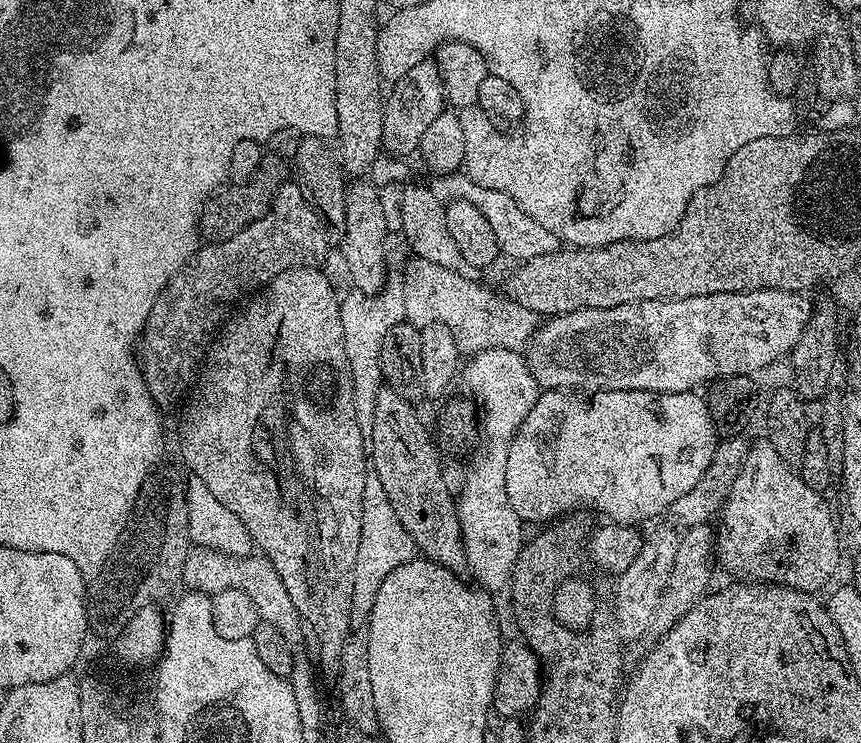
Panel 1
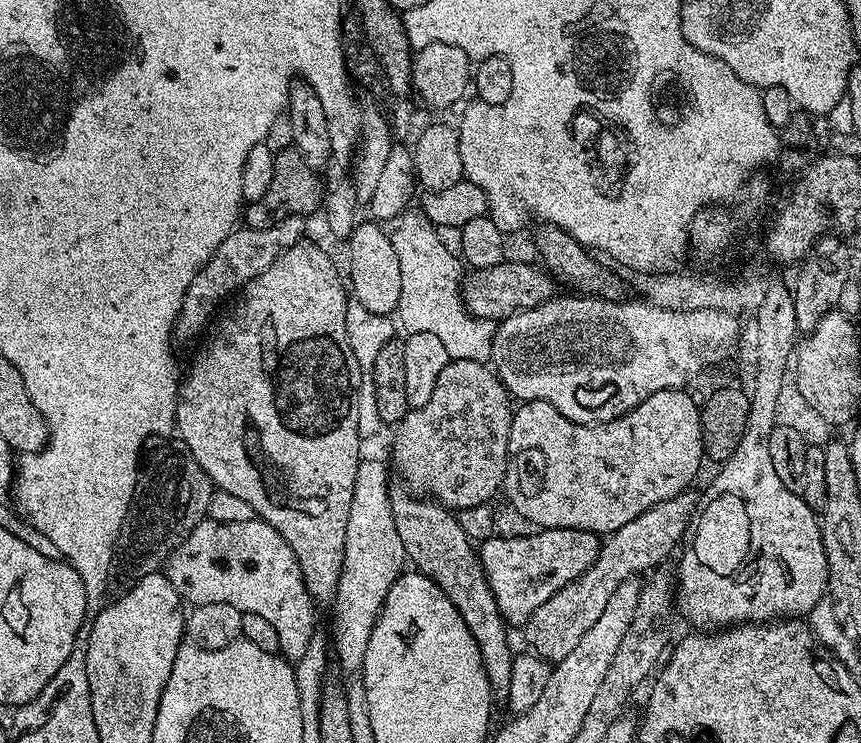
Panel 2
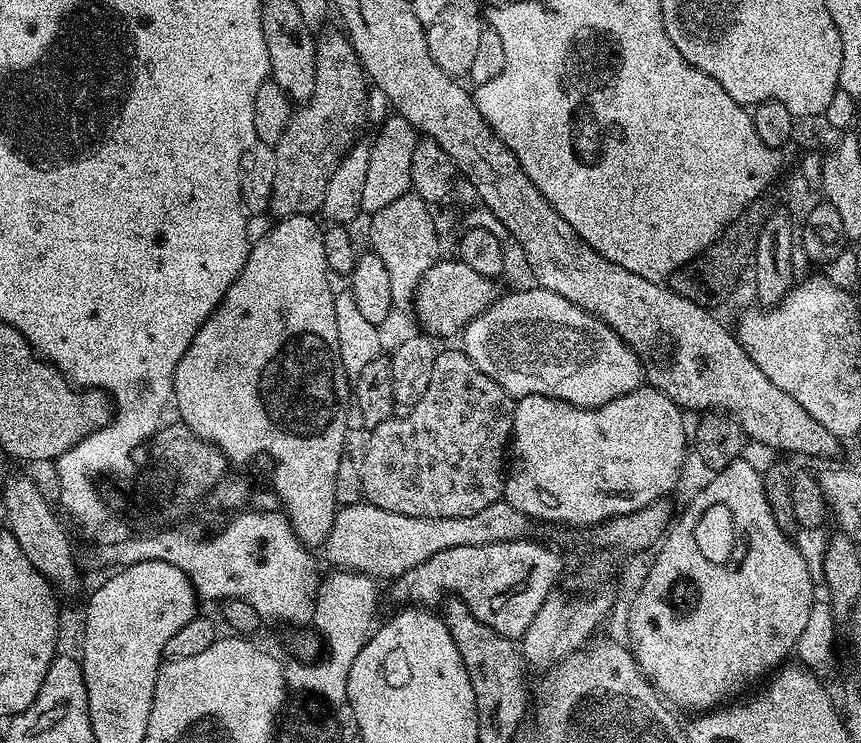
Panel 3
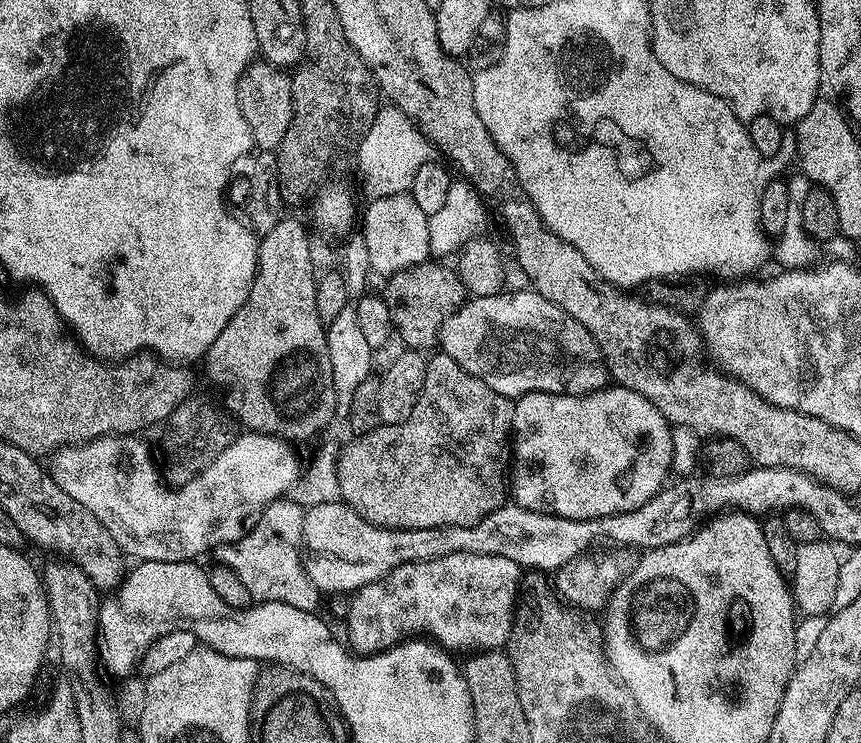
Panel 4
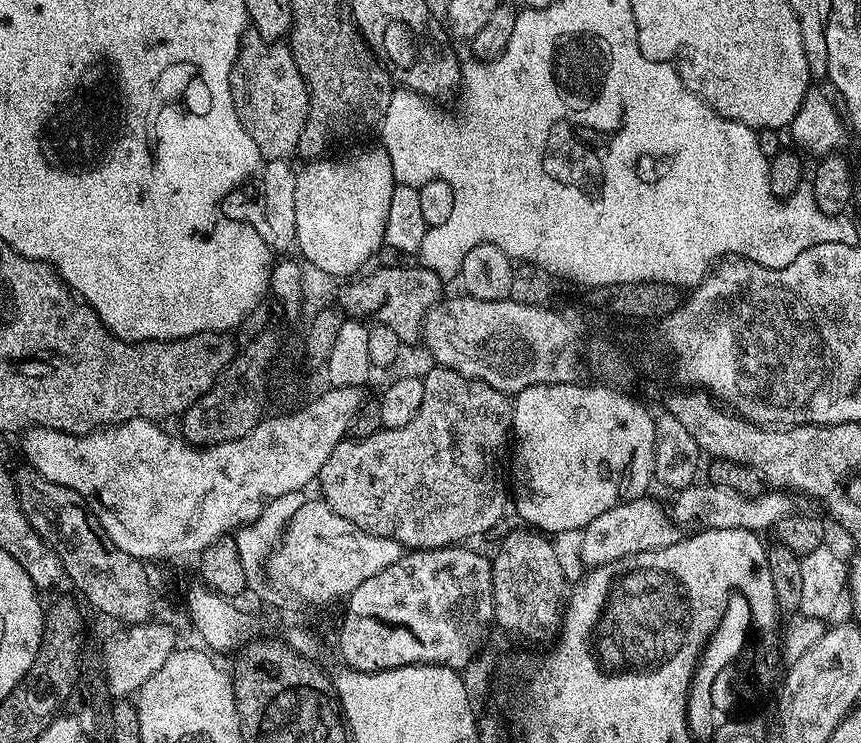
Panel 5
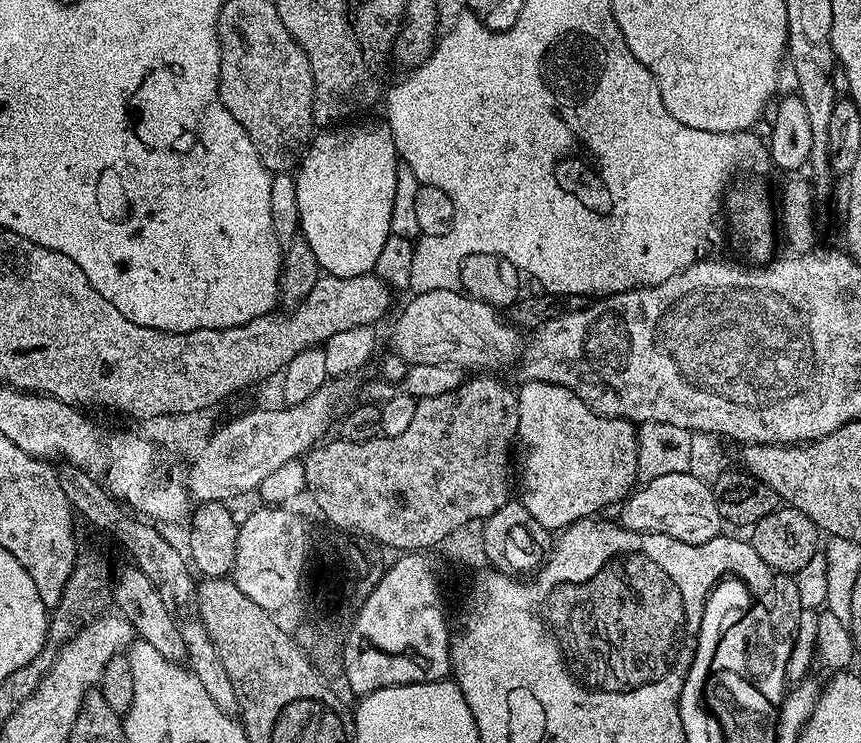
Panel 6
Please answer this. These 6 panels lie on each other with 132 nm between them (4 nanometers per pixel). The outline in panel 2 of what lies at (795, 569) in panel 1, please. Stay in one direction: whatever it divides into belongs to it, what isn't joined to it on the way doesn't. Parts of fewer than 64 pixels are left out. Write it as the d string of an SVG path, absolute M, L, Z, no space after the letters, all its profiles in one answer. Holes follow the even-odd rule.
M764 404L760 412L750 406L748 415L748 425L746 434L742 434L742 442L738 442L738 450L730 459L723 461L719 465L720 473L713 480L708 480L706 486L716 492L732 492L738 494L746 500L750 500L750 516L754 522L754 538L756 538L756 548L760 552L760 560L756 560L756 566L748 570L748 574L742 576L742 582L738 582L736 590L726 590L720 594L704 594L704 598L696 598L694 594L688 592L686 585L693 582L698 574L702 572L702 564L698 554L692 550L692 536L685 532L682 541L682 551L680 556L680 577L678 574L678 600L688 607L688 620L700 630L721 630L729 629L733 625L759 624L761 622L772 622L777 618L804 618L814 610L814 606L825 599L828 590L828 567L826 566L826 550L822 546L822 534L820 533L820 521L817 513L806 504L802 496L792 493L782 484L778 478L777 471L770 460L770 450L768 439L772 428L775 428L778 420L772 416L772 404Z

